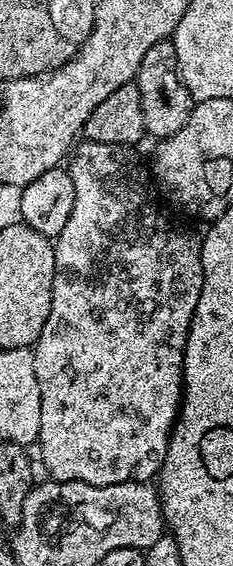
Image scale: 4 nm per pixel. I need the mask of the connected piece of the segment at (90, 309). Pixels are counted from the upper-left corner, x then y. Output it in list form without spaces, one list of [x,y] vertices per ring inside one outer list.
[[[85,139],[75,145],[70,156],[72,165],[67,165],[66,168],[74,182],[74,210],[70,210],[70,218],[66,218],[62,234],[54,237],[56,253],[50,314],[46,318],[46,326],[42,326],[42,334],[34,345],[34,374],[38,374],[38,390],[42,398],[38,449],[40,448],[40,456],[44,459],[47,475],[54,480],[73,480],[94,486],[110,486],[133,478],[144,482],[155,477],[164,463],[168,439],[172,437],[172,428],[180,415],[180,401],[184,395],[184,347],[188,341],[192,315],[198,306],[204,281],[200,257],[201,237],[187,232],[182,225],[176,224],[175,218],[171,216],[173,213],[162,203],[150,179],[149,169],[145,165],[144,168],[140,165],[140,160],[134,152],[126,145],[107,145],[106,142]]]

